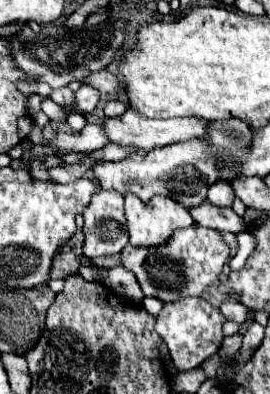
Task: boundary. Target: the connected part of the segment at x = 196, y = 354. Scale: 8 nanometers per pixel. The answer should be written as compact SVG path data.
M185 298L183 302L169 302L159 312L155 330L159 332L159 336L167 344L173 366L179 372L185 372L185 370L191 370L191 368L199 366L205 358L213 356L219 350L221 340L223 340L221 338L221 318L223 318L223 314L217 314L217 312L221 312L221 310L211 306L209 302L205 302L201 298Z

